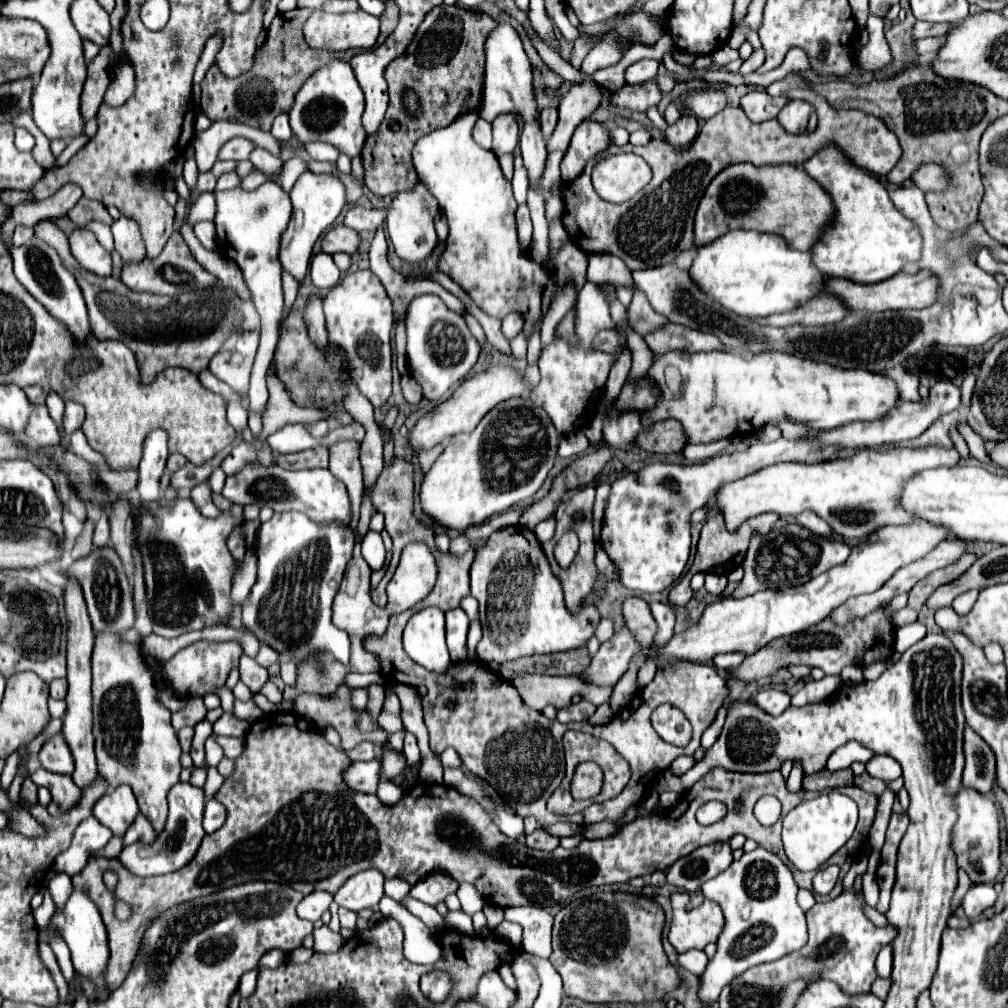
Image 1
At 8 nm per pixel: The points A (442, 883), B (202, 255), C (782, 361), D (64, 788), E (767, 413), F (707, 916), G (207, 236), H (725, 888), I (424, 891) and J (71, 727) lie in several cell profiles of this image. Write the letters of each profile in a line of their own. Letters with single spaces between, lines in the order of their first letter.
A I
B
C E
D
F
G
H
J

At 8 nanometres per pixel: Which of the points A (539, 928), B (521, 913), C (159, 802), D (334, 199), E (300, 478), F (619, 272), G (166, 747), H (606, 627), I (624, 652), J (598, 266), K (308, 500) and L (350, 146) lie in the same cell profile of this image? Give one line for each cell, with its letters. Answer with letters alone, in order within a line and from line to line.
A B
C G
D
E K
F J
H
I
L

